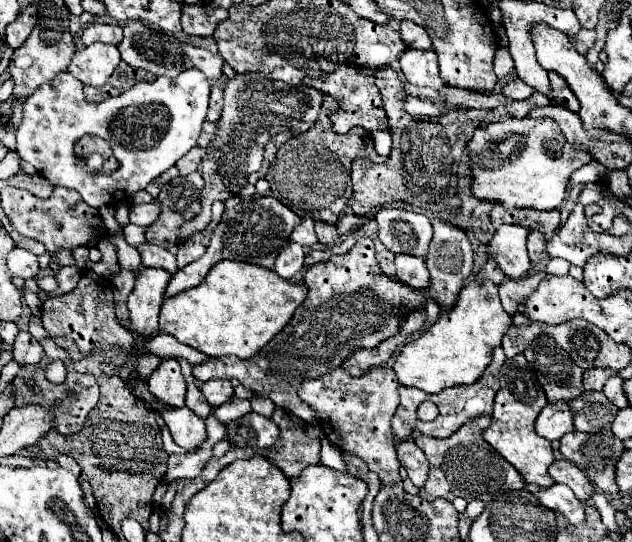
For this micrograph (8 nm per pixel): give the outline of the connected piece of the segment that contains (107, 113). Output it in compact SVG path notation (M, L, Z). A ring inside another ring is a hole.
M188 69L176 79L156 77L152 83L140 81L116 97L88 103L82 95L82 83L68 71L62 71L50 83L38 87L34 95L26 97L24 121L16 131L16 151L52 185L78 191L90 207L120 205L196 145L202 123L206 121L208 85L202 71ZM82 135L96 135L108 141L120 167L107 175L93 170L93 164L80 163L74 155L74 143Z

